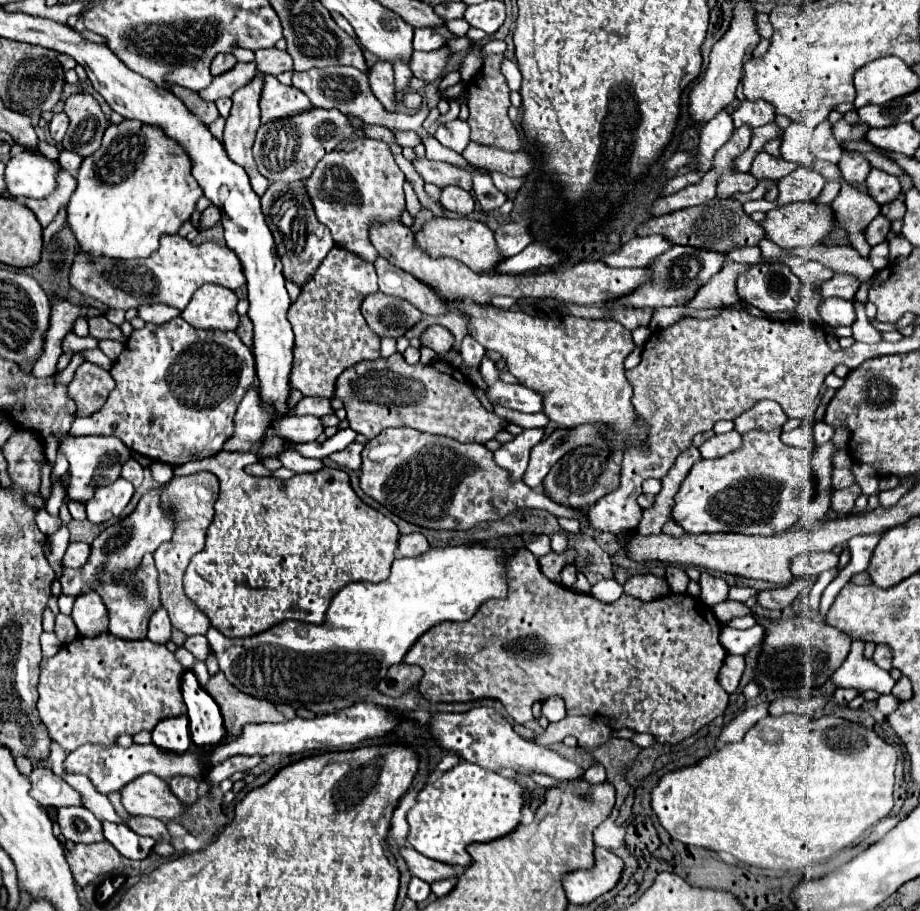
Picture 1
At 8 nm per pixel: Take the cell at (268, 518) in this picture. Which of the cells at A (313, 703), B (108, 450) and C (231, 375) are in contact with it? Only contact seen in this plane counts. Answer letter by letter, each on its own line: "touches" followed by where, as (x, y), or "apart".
A: touches (306, 621)
B: apart
C: touches (200, 459)

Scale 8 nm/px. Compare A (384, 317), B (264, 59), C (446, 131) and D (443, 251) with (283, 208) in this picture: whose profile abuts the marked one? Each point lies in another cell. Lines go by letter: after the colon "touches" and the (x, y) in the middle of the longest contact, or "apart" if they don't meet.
A: apart
B: apart
C: apart
D: apart

